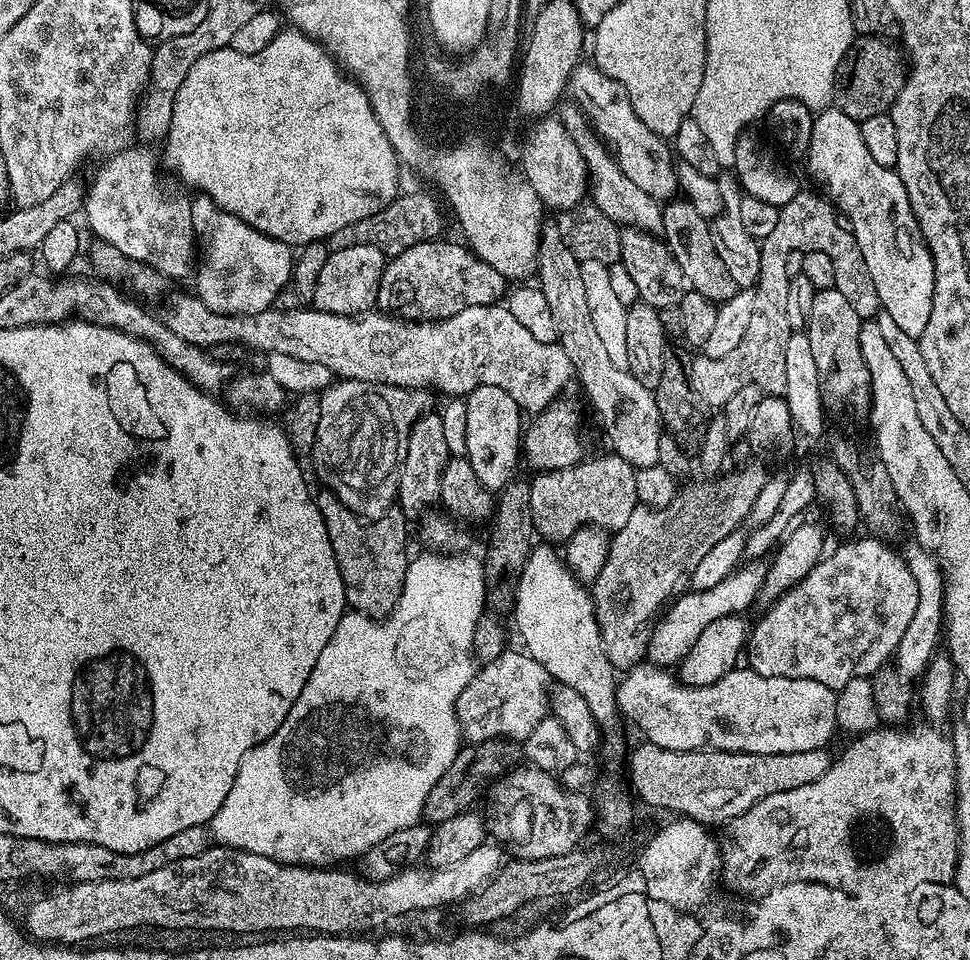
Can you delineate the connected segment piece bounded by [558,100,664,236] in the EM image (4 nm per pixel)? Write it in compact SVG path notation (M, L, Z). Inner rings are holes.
M570 100L563 101L558 108L558 119L570 134L571 140L578 146L584 164L588 168L591 203L620 226L640 228L652 235L663 235L662 214L664 211L661 203L652 195L639 189L630 178L626 177L626 174L623 174L607 145L590 127L580 106Z

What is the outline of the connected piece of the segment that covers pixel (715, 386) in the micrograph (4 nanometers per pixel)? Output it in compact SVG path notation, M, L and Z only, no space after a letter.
M764 256L764 267L754 285L754 314L742 342L726 354L726 358L710 358L703 354L690 364L692 389L702 398L709 409L720 410L735 393L747 384L758 384L770 396L783 396L786 390L786 342L790 342L793 328L786 318L786 290L788 276L768 276L768 268L776 272L780 260L768 260Z

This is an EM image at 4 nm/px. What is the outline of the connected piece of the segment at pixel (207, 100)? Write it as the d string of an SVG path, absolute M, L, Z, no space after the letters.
M295 30L280 31L265 48L258 50L258 54L242 54L231 46L219 48L210 54L202 54L202 58L198 58L198 62L190 66L190 74L186 74L186 80L182 82L174 98L168 135L164 137L162 147L163 163L176 168L176 176L182 183L197 188L197 193L209 196L223 212L242 218L242 222L254 226L254 230L289 246L324 242L336 230L342 230L344 226L350 226L383 211L401 191L402 165L391 150L390 142L387 141L386 134L370 106L368 95L318 41Z

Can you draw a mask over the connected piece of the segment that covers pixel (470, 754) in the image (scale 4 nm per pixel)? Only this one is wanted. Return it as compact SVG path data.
M487 740L475 746L461 747L460 753L450 762L450 770L434 782L434 788L430 794L426 794L423 819L429 825L435 826L446 822L446 818L454 818L458 814L469 811L472 804L480 796L484 784L491 785L500 780L506 773L517 767L522 760L522 748L514 740Z

